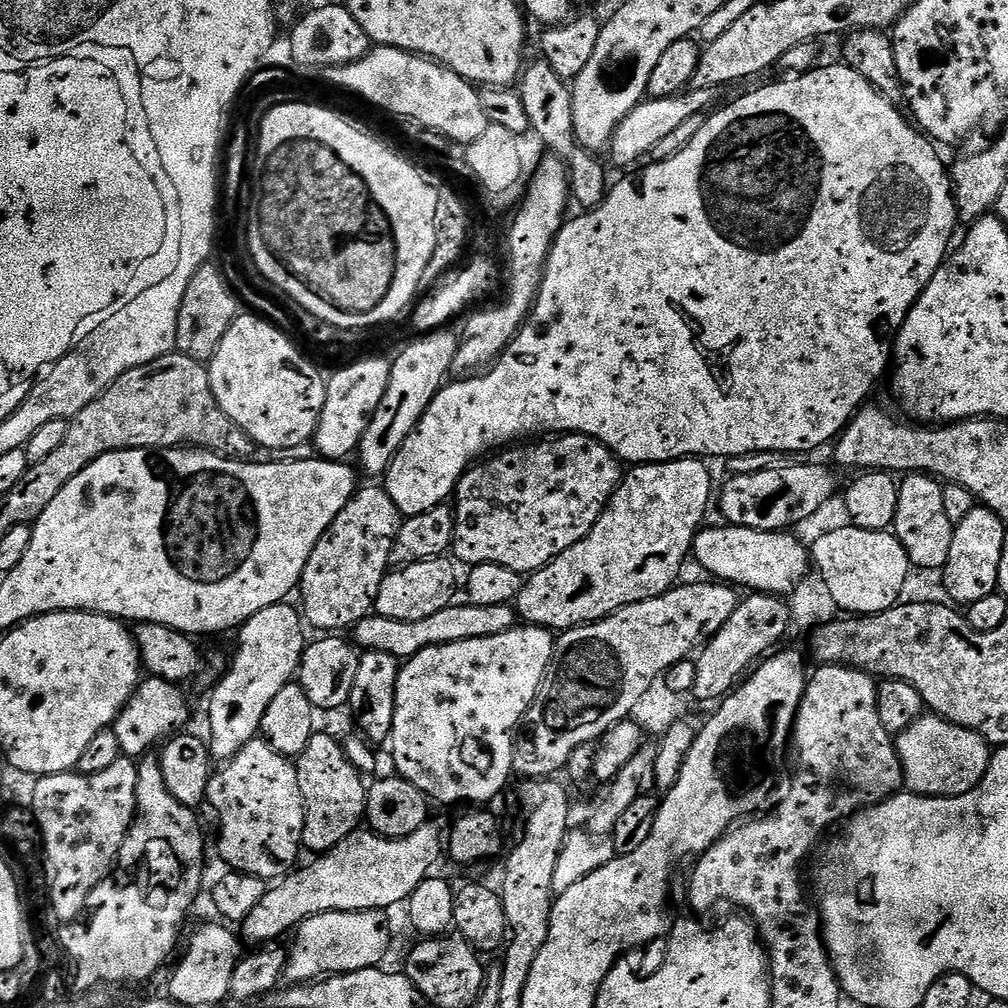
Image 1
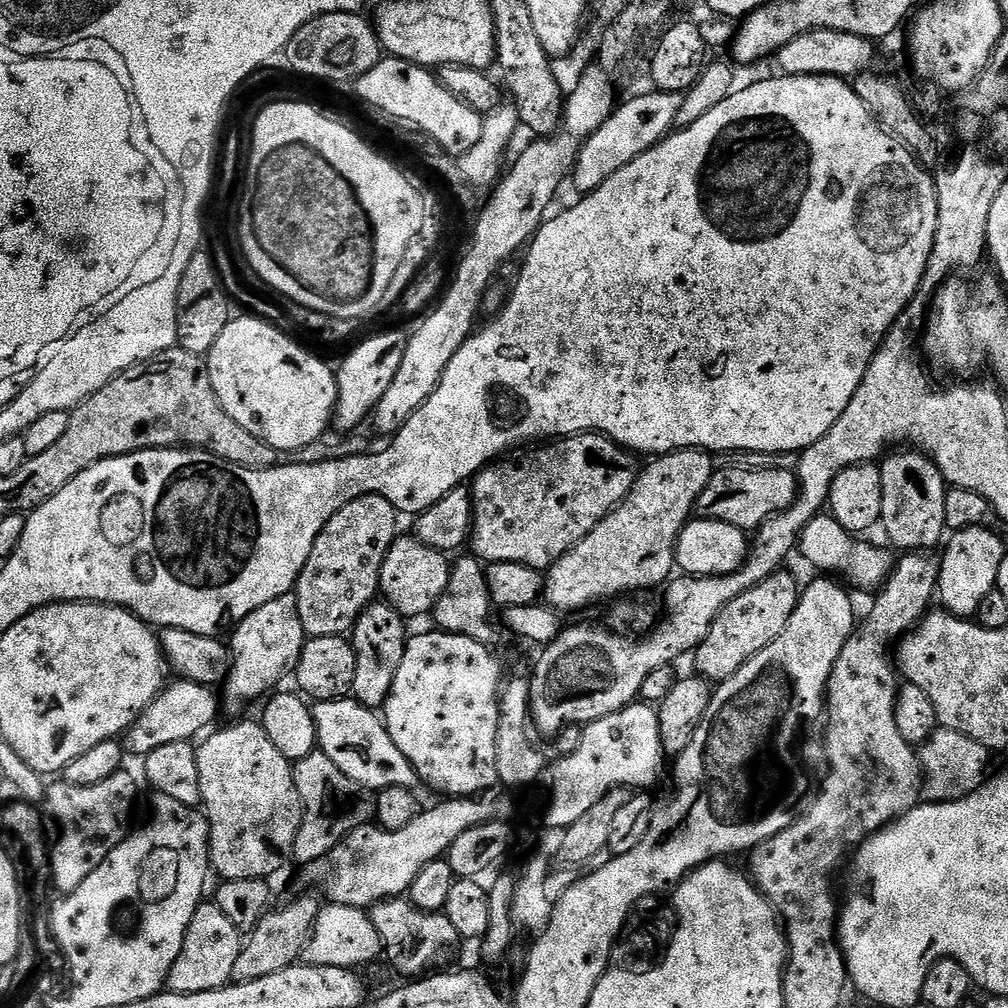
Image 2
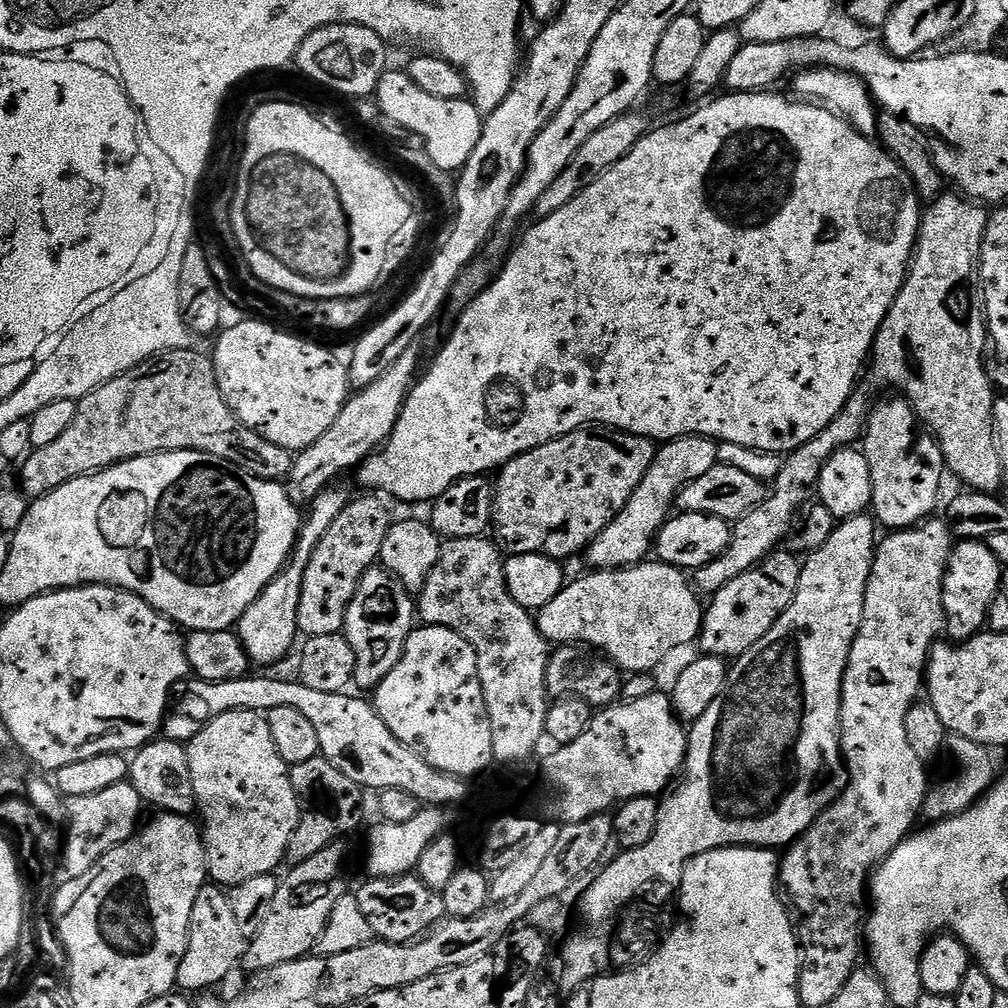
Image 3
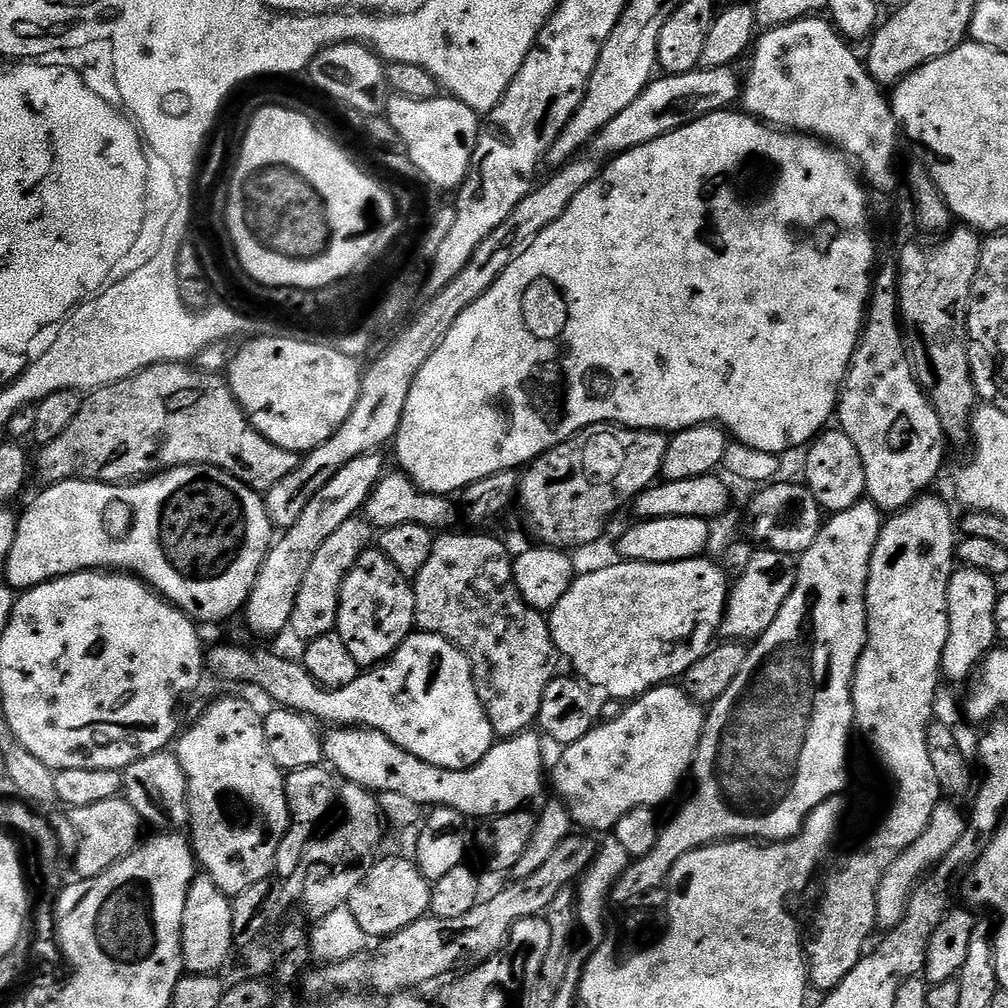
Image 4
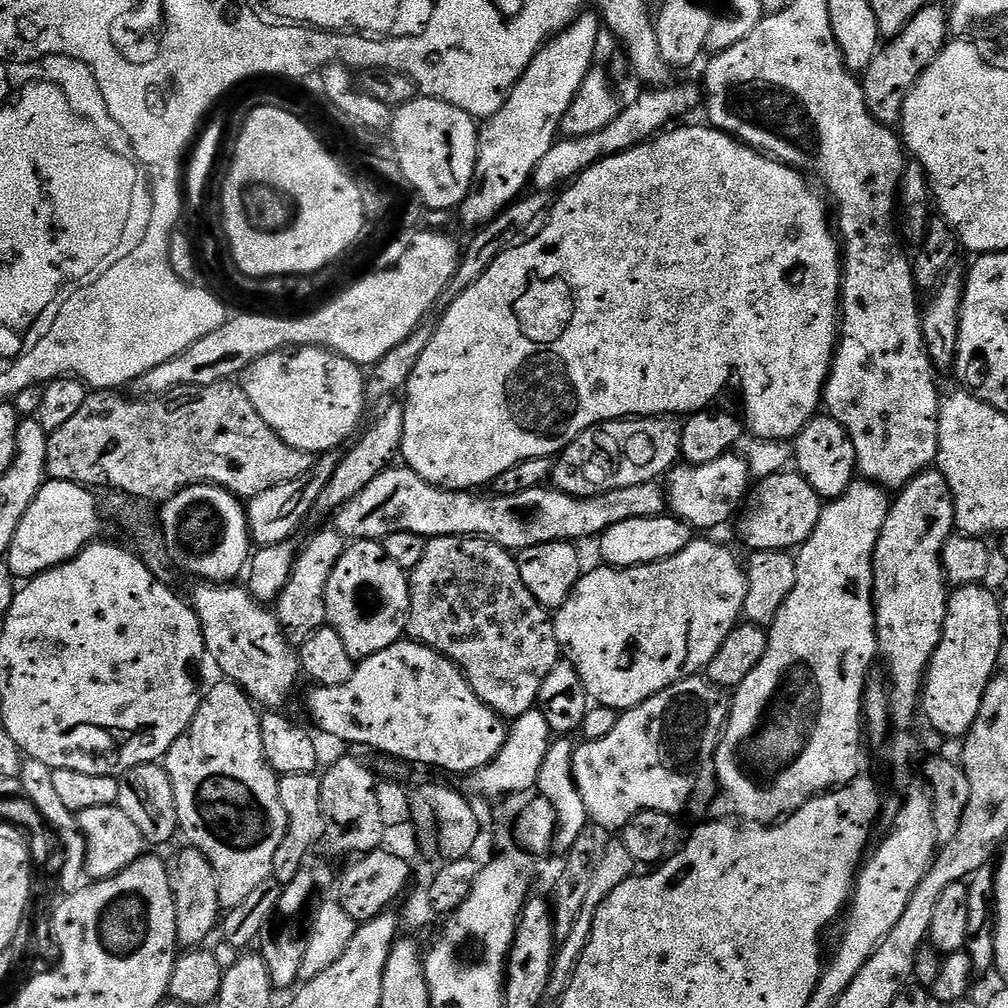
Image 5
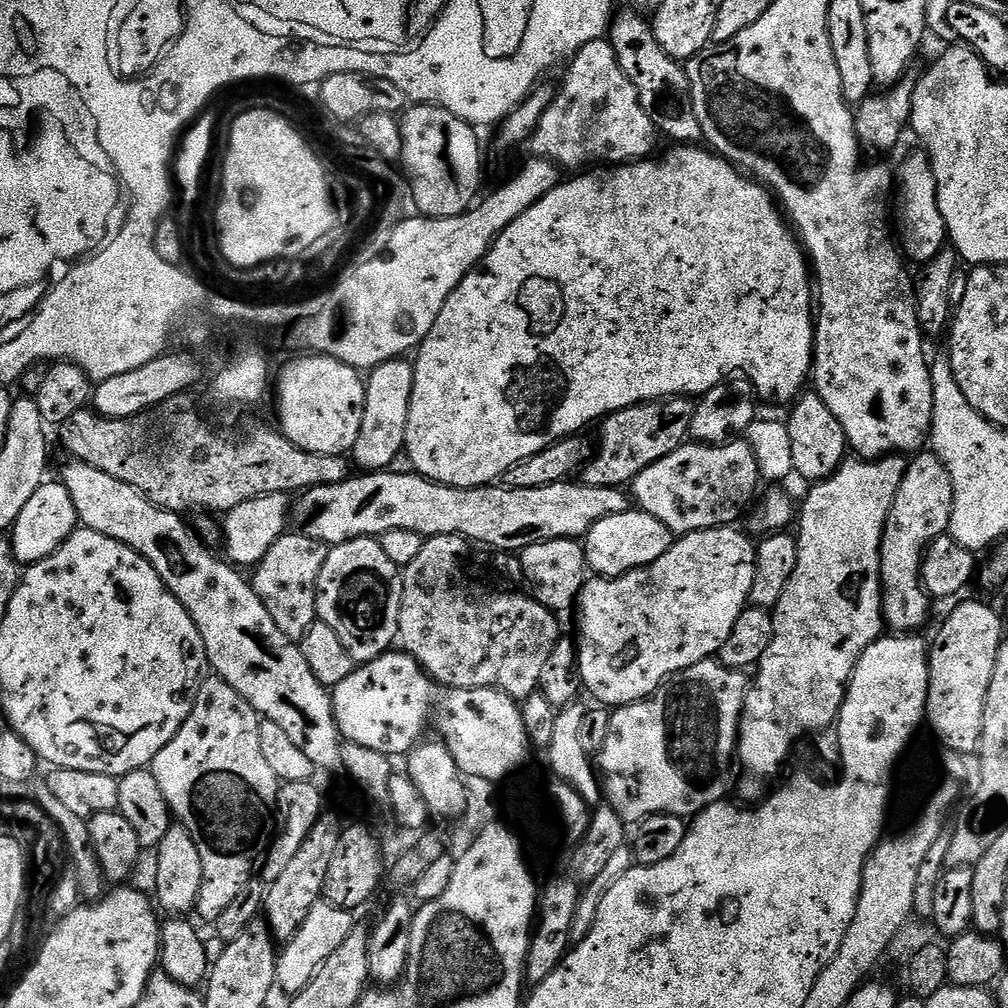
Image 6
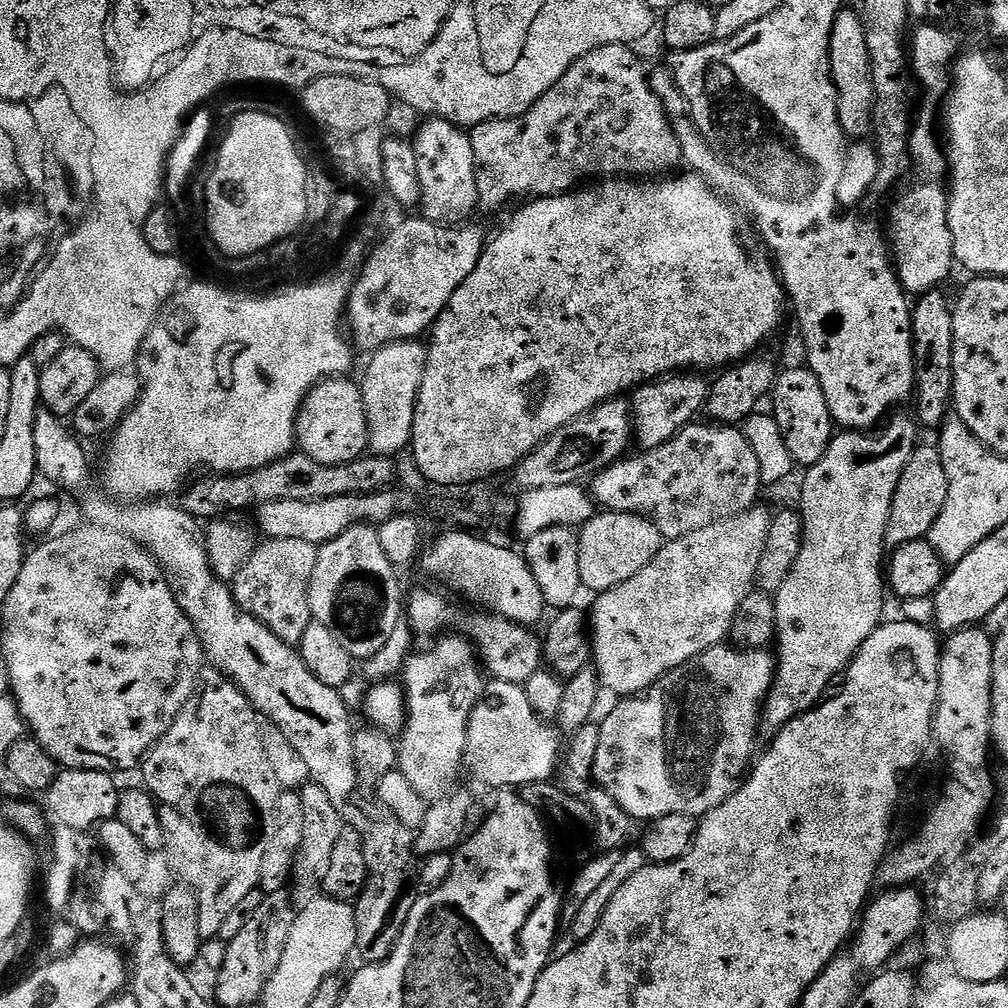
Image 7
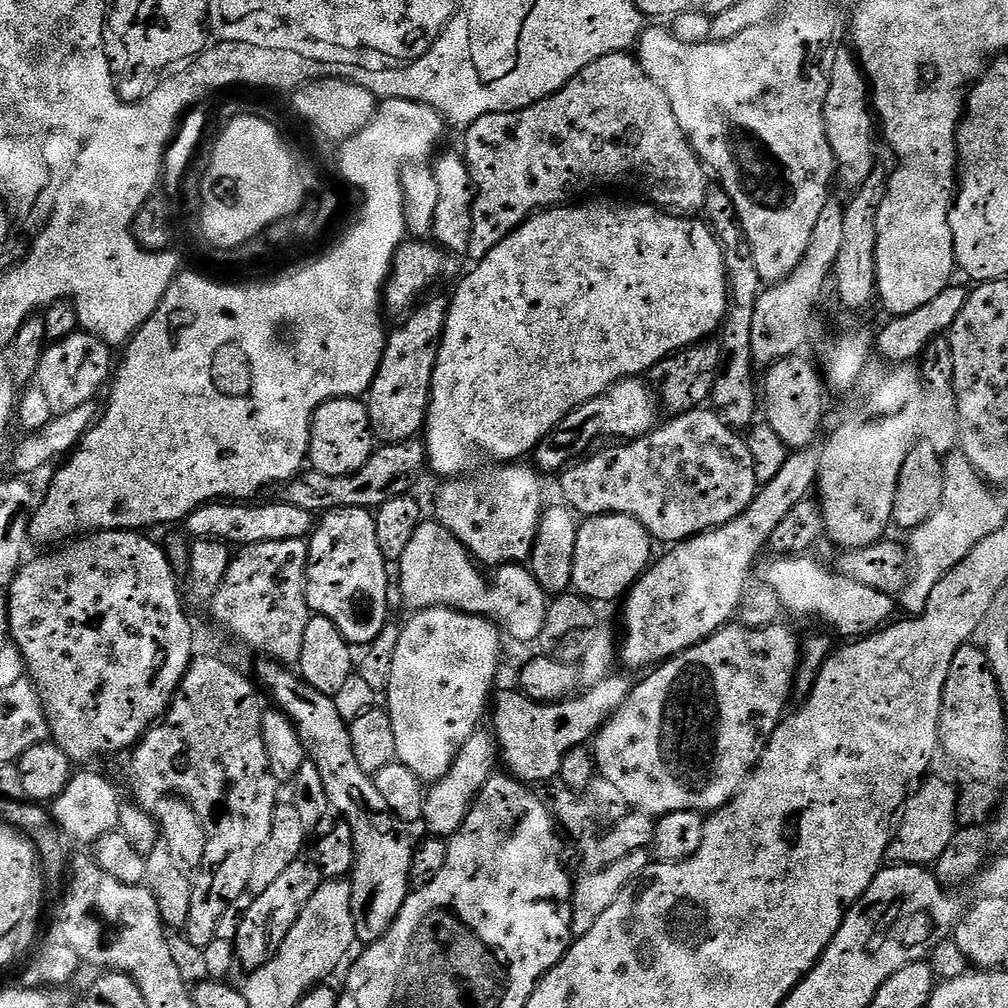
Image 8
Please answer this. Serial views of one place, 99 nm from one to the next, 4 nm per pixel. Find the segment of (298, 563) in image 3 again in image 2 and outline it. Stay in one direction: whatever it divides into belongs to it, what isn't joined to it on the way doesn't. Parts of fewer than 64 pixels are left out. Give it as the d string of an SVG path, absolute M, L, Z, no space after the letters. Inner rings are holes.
M295 595L279 596L274 598L274 602L266 602L266 606L258 606L258 610L254 610L245 620L235 625L232 634L232 669L222 691L227 711L229 708L236 712L243 704L248 704L259 696L267 697L277 687L275 684L287 672L289 675L295 669L306 639Z

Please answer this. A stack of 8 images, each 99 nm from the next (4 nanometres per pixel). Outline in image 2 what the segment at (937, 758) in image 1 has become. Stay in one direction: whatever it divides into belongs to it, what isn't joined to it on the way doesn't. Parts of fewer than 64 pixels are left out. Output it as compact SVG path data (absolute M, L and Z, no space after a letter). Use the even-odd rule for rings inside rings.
M940 728L924 741L918 752L922 776L922 796L928 802L959 800L975 792L986 779L989 749L974 742L966 734Z

